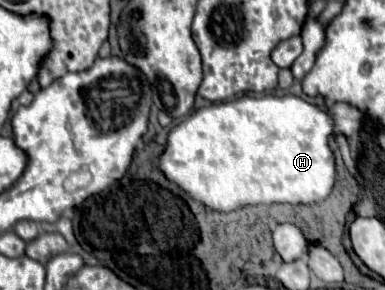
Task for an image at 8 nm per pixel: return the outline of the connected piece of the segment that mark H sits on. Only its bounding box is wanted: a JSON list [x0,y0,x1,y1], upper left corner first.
[160,94,336,212]

